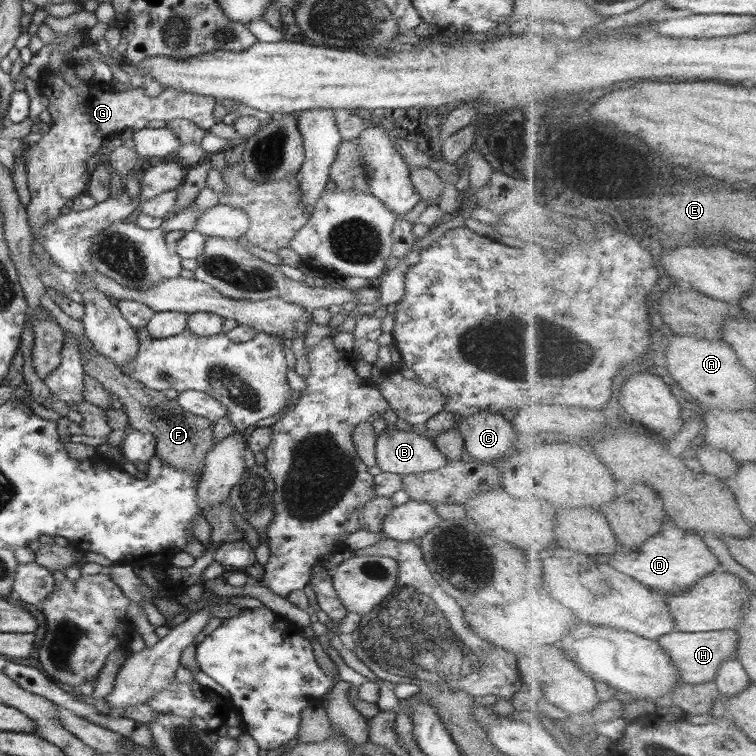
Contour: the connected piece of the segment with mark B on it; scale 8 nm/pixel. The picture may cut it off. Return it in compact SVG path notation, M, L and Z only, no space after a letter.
M388 427L377 436L375 456L383 472L402 478L408 474L434 472L449 461L438 451L432 438L396 427Z

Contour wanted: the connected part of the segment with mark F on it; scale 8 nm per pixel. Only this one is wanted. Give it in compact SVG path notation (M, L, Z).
M81 347L79 350L85 374L98 379L110 395L118 397L126 410L131 429L152 434L156 438L155 455L177 470L196 474L200 482L204 456L211 450L211 444L215 442L212 437L214 421L210 422L206 418L185 412L178 407L175 400L169 400L163 392L147 388L136 379L125 375L109 358L98 351L94 349L88 351Z

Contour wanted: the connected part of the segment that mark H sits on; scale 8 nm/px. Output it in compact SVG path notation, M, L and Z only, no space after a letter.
M676 629L672 633L660 637L658 641L664 646L667 654L672 656L676 666L680 668L679 674L684 684L698 685L715 681L719 676L720 669L724 667L724 663L730 657L741 659L742 634L734 629L710 632L682 632Z

